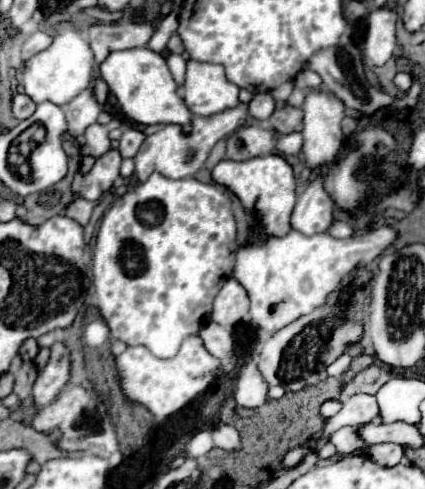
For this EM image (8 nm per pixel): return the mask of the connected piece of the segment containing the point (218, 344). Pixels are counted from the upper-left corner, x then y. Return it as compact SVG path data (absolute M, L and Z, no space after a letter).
M208 321L208 325L200 329L200 337L204 339L206 349L214 357L218 357L228 367L228 371L236 367L236 341L232 331L222 325L216 325L214 321Z

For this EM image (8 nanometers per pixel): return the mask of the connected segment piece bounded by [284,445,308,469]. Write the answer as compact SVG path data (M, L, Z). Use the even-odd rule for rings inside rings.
M302 445L302 447L296 447L296 449L288 451L286 457L284 457L284 467L286 467L286 469L294 467L306 453L308 453L308 445Z

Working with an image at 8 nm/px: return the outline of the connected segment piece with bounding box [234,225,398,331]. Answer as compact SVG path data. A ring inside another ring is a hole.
M382 225L370 233L354 235L348 239L336 239L330 233L302 235L290 231L284 237L272 237L266 243L242 245L236 253L234 277L248 289L250 315L258 329L276 331L292 323L296 317L310 313L324 303L324 297L336 289L344 273L354 267L368 265L384 253L398 233L390 225Z

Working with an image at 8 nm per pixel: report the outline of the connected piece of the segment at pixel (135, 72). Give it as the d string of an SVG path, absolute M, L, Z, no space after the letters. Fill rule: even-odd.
M146 47L128 49L128 51L114 51L108 59L100 65L102 79L108 83L110 93L118 99L120 111L136 125L168 125L176 123L184 129L190 129L192 113L182 101L180 87L172 79L172 73L166 65L162 53L154 53Z

